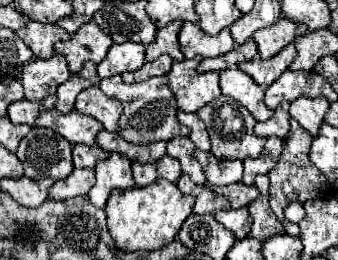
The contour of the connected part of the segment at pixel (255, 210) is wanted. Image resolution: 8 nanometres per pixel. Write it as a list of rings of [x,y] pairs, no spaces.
[[[257,176],[255,186],[259,188],[261,194],[257,200],[253,200],[249,204],[249,214],[253,218],[253,226],[251,226],[249,236],[265,242],[277,234],[285,234],[285,232],[269,208],[269,180],[267,180],[267,176]]]

